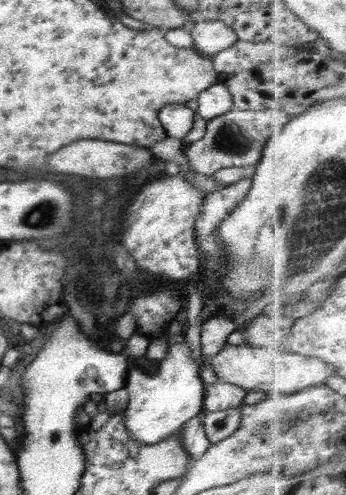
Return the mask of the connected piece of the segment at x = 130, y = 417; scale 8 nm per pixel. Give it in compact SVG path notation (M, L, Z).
M185 341L169 343L168 355L156 363L157 372L151 377L140 374L140 370L130 368L127 374L125 388L130 395L130 402L120 412L124 414L123 422L128 437L134 442L156 444L179 434L182 426L190 421L204 404L202 379L199 376L200 361L191 358L192 350Z

